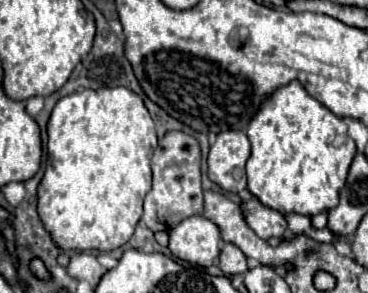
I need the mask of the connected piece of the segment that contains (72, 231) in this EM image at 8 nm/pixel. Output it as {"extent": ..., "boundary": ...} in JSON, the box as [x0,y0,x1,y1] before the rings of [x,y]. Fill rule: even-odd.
{"extent":[38,88,158,252],"boundary":[[[124,88],[78,90],[60,98],[50,114],[48,126],[48,166],[38,184],[38,216],[60,250],[100,250],[110,252],[130,240],[142,216],[142,200],[150,190],[150,156],[158,146],[154,120],[142,98]]]}

